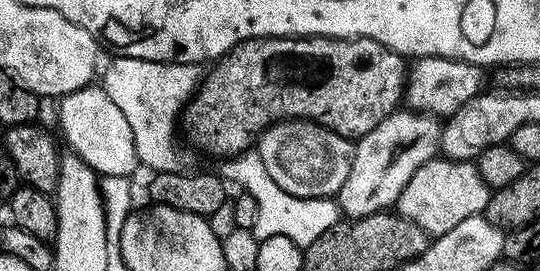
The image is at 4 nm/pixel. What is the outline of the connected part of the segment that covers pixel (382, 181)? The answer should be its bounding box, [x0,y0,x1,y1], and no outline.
[337,111,440,219]

